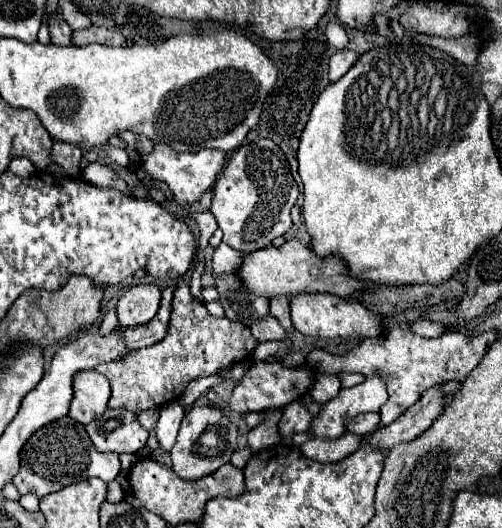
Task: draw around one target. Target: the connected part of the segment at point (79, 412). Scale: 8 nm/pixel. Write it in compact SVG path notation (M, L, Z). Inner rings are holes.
M79 371L79 375L73 377L73 401L69 407L69 417L83 425L91 423L107 409L109 395L109 381L99 371Z

